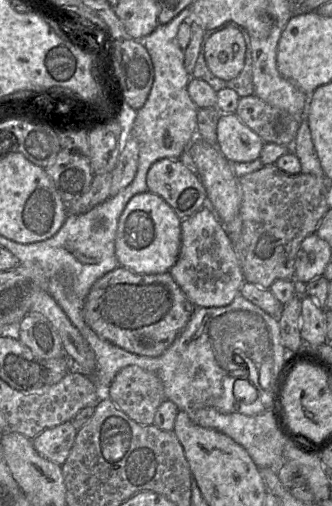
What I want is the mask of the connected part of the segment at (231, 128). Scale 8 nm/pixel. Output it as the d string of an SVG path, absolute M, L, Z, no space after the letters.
M235 113L221 115L217 123L216 147L230 163L259 159L263 145L264 141Z

